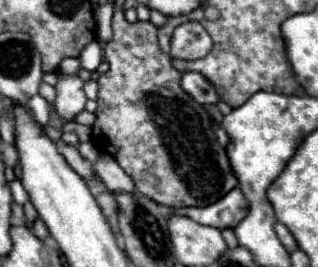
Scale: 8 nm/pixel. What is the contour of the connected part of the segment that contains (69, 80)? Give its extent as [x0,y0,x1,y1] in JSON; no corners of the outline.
[55,70,87,120]

